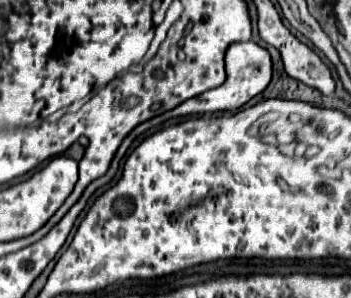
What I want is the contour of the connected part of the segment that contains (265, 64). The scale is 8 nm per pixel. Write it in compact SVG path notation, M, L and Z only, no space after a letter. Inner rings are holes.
M252 40L248 42L238 42L238 44L232 44L228 50L226 50L226 82L214 90L208 90L204 92L202 96L198 96L196 100L186 100L184 104L180 104L178 108L166 112L166 114L160 114L155 116L151 120L147 120L142 124L139 124L128 134L128 136L122 141L119 146L114 160L112 160L112 166L108 169L108 174L94 180L93 193L100 187L111 182L112 178L116 176L118 172L118 166L120 166L120 160L126 155L127 150L131 146L132 142L140 136L143 132L151 127L160 125L170 118L176 118L176 116L190 116L190 114L214 114L214 112L230 112L230 110L238 110L242 108L246 102L250 102L254 96L258 96L260 92L264 92L264 88L268 86L270 78L272 78L272 60L270 60L270 54L266 48L254 44Z

